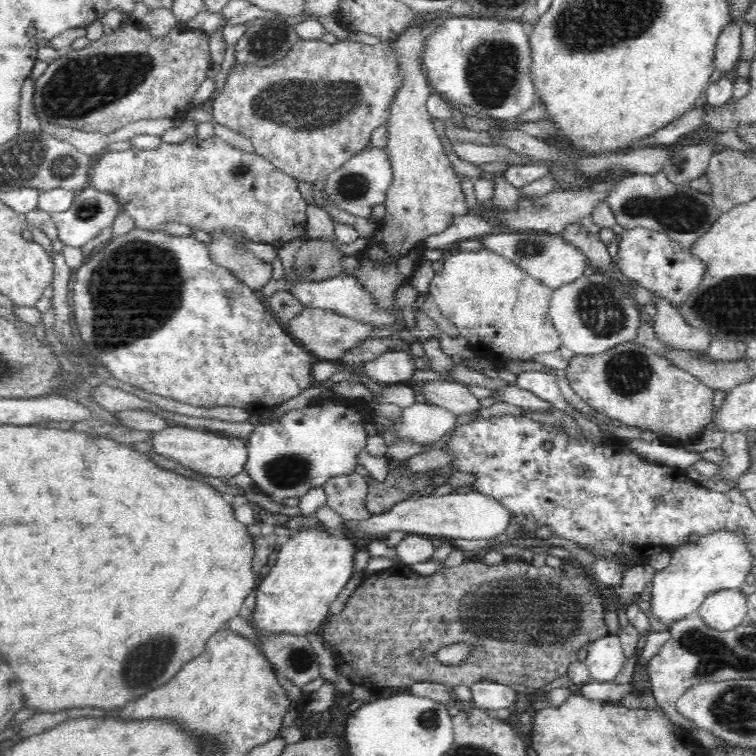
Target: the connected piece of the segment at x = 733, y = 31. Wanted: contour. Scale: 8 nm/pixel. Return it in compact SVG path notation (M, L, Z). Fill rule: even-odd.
M734 19L726 26L726 32L716 42L714 68L722 74L734 70L740 60L742 41L746 30Z

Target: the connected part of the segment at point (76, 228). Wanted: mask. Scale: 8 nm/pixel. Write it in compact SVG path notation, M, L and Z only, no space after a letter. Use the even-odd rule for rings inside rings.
M87 187L77 192L74 202L64 212L51 212L52 220L57 228L57 245L81 247L102 230L112 226L114 219L121 211L119 199L111 191L101 191Z

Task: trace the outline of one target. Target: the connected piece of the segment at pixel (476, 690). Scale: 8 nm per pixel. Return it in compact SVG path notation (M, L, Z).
M492 681L476 682L475 685L472 685L471 692L472 701L469 704L479 709L510 708L519 698L519 694L514 688Z

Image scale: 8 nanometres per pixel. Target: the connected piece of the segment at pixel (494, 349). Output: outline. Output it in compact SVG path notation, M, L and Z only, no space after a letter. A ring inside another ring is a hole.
M455 250L452 256L444 259L444 268L435 274L428 294L434 297L441 313L458 329L459 336L468 341L469 348L487 360L496 355L512 360L532 360L543 352L554 352L561 345L559 335L549 318L549 303L554 289L540 283L537 278L527 274L526 270L514 262L504 259L494 251L480 250L461 252Z

